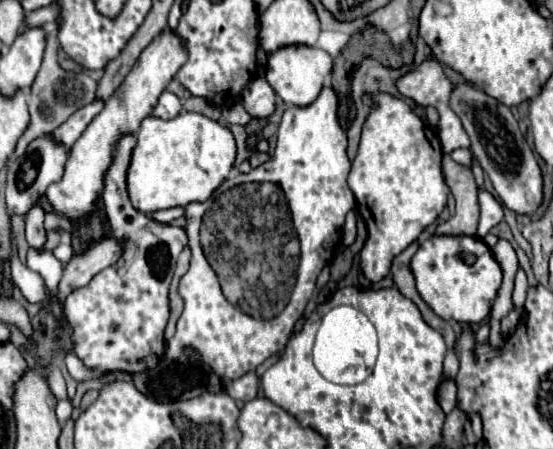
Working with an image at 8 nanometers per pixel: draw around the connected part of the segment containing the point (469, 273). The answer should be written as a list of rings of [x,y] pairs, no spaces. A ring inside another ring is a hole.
[[[431,236],[423,242],[419,242],[419,248],[417,252],[413,254],[411,258],[411,274],[417,282],[417,292],[421,294],[421,298],[433,308],[433,312],[445,320],[457,320],[457,322],[463,322],[463,324],[475,324],[475,322],[481,322],[489,316],[489,310],[491,310],[491,302],[495,300],[495,294],[501,286],[501,268],[497,264],[497,260],[493,258],[491,254],[491,248],[485,246],[485,242],[479,238],[479,236]],[[465,250],[465,252],[471,252],[475,254],[475,264],[473,266],[467,266],[465,262],[459,260],[459,252]]]

